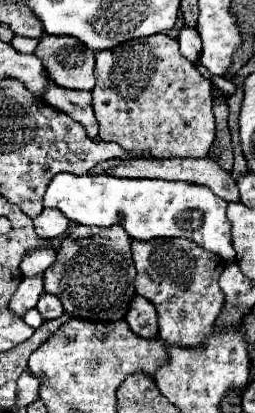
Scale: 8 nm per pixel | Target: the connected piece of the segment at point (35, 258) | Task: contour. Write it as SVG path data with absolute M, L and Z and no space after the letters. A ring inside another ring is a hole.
M42 247L42 249L30 249L22 263L20 269L24 273L24 277L34 277L34 275L42 275L52 263L54 263L56 251L52 247Z

